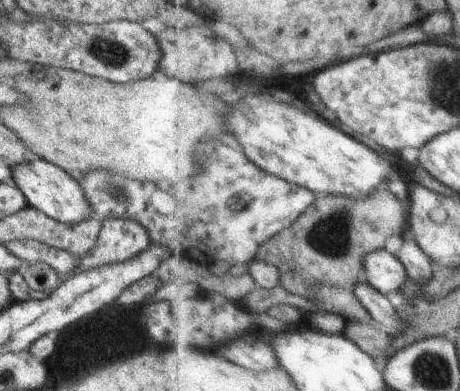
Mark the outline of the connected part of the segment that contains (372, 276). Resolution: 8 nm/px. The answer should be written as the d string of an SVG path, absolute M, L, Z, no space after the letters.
M377 249L363 259L363 267L369 277L369 284L385 296L401 297L408 274L403 262L385 249Z

